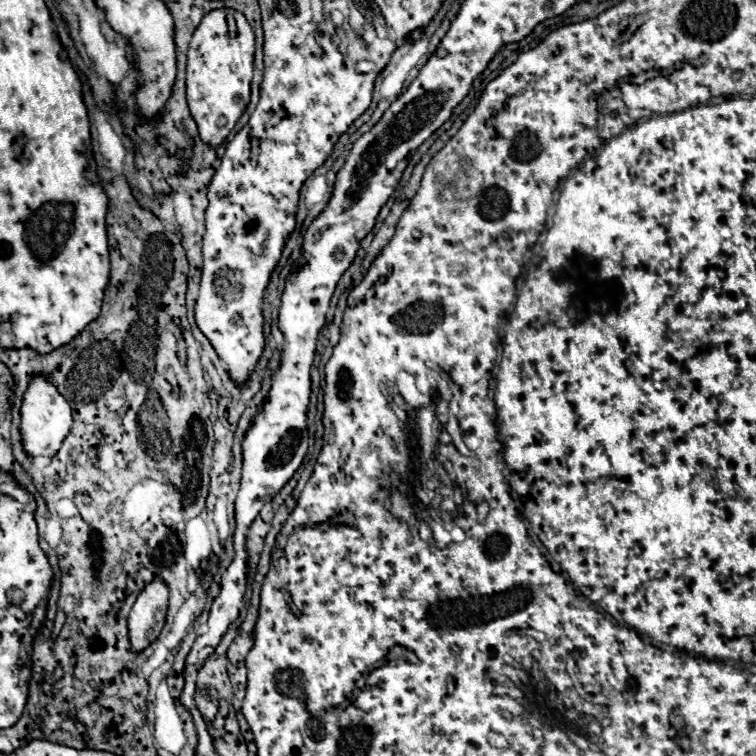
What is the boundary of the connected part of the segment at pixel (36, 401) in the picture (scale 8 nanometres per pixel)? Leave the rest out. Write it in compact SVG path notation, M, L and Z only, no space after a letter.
M34 375L32 377L32 383L28 385L28 391L24 395L24 403L22 403L20 413L22 413L20 431L22 431L24 451L30 457L36 457L36 455L52 457L52 455L56 455L64 437L70 431L72 407L66 401L66 397L56 389L56 385L48 379L48 375Z

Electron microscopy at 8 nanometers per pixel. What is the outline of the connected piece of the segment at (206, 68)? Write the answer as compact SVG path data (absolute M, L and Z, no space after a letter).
M232 9L206 13L188 47L186 97L204 143L218 147L226 141L250 102L254 72L254 31L246 17Z

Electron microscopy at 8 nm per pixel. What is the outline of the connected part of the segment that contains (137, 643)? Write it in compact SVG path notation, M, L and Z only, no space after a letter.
M156 577L138 595L130 617L128 617L128 637L134 651L146 649L162 631L168 611L168 587Z

